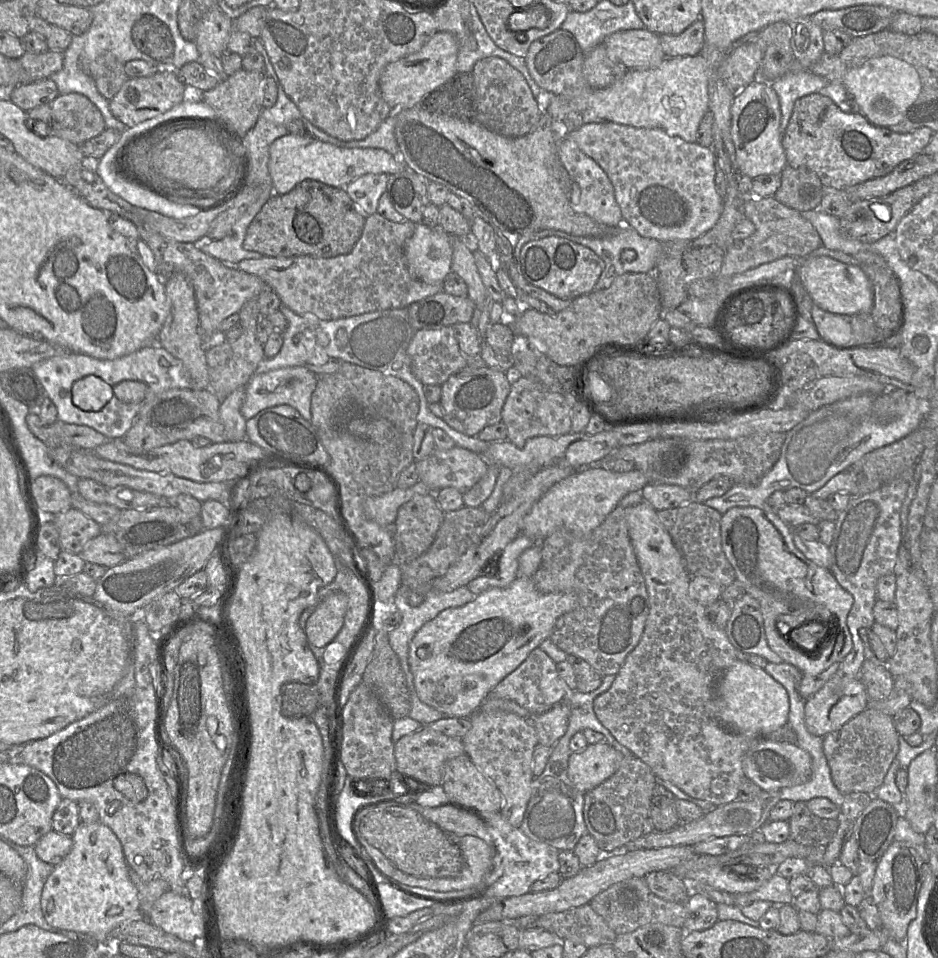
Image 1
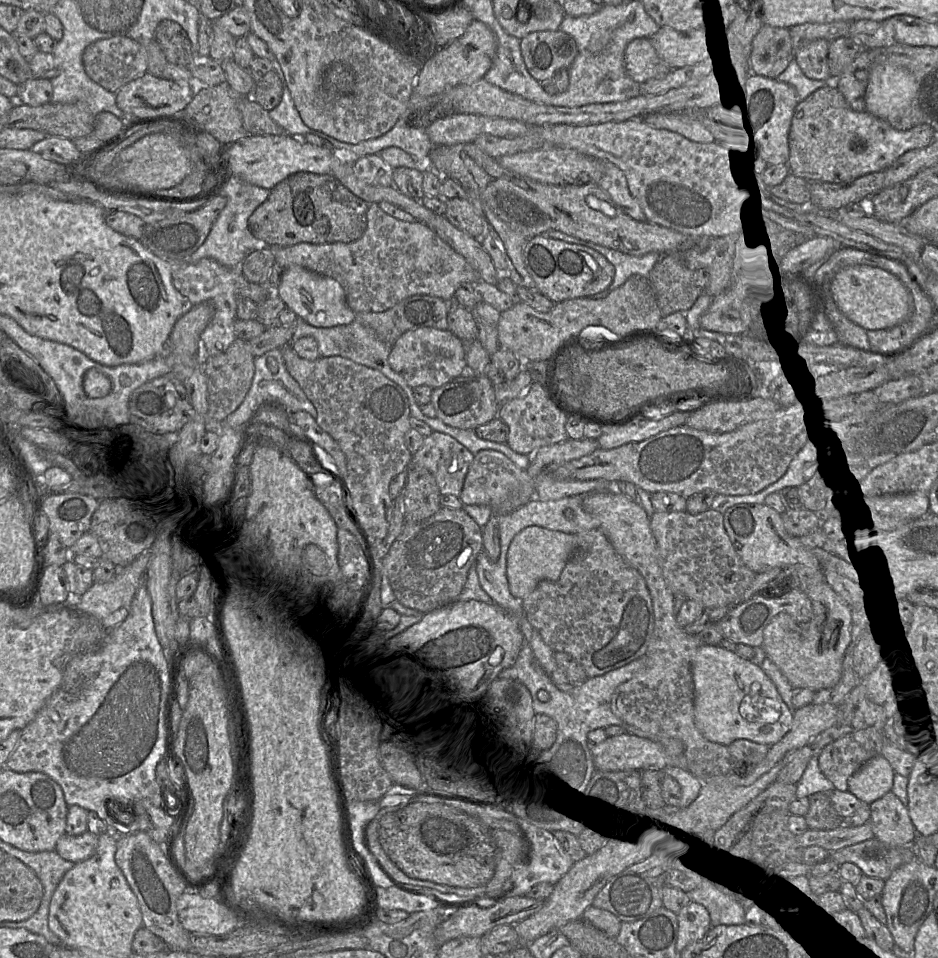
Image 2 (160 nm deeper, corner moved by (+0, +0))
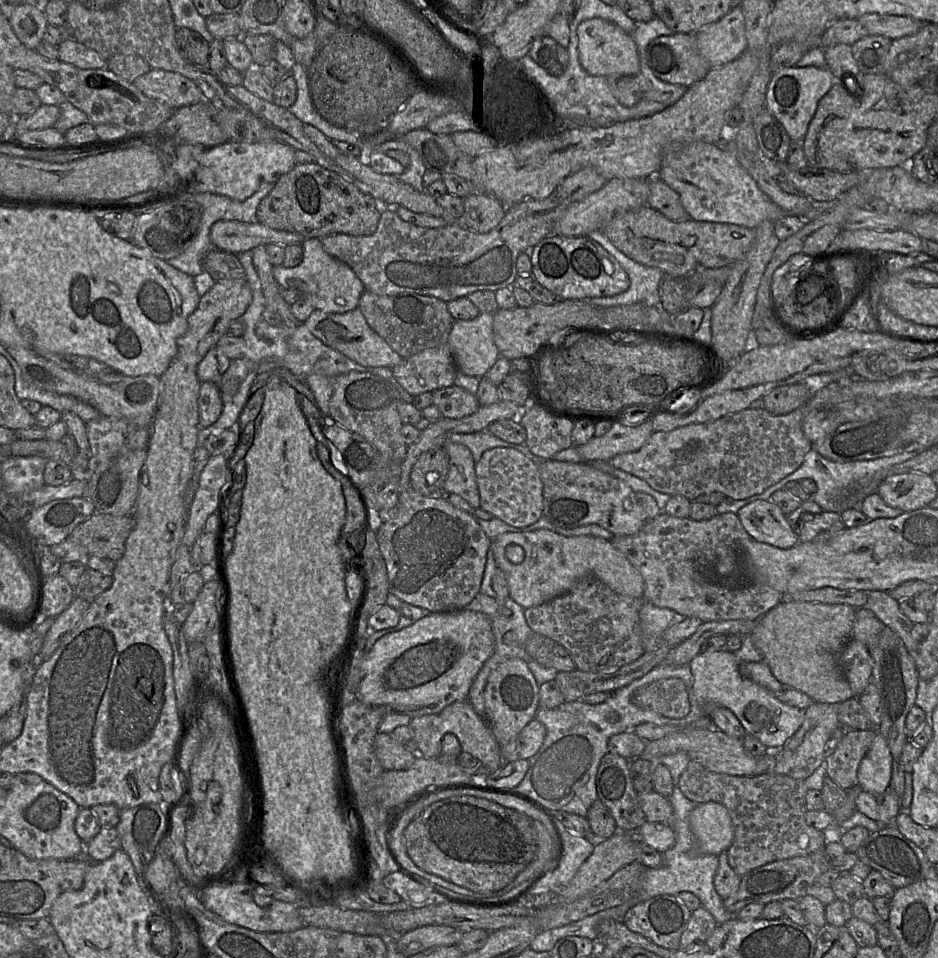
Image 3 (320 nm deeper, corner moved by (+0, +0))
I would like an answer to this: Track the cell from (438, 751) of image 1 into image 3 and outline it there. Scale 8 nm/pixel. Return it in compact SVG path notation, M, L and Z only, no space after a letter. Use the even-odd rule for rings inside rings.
M378 732L375 737L375 753L384 770L406 770L410 768L417 753L407 751L391 734Z

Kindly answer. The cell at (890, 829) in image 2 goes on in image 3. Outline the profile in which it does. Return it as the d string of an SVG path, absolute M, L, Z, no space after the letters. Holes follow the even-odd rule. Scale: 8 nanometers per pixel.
M884 626L876 639L867 646L873 662L872 681L878 689L881 701L882 715L878 732L886 739L893 758L890 790L901 799L904 793L905 771L900 760L905 743L910 741L905 731L905 721L910 709L915 706L920 678L914 659L902 639L890 628Z

